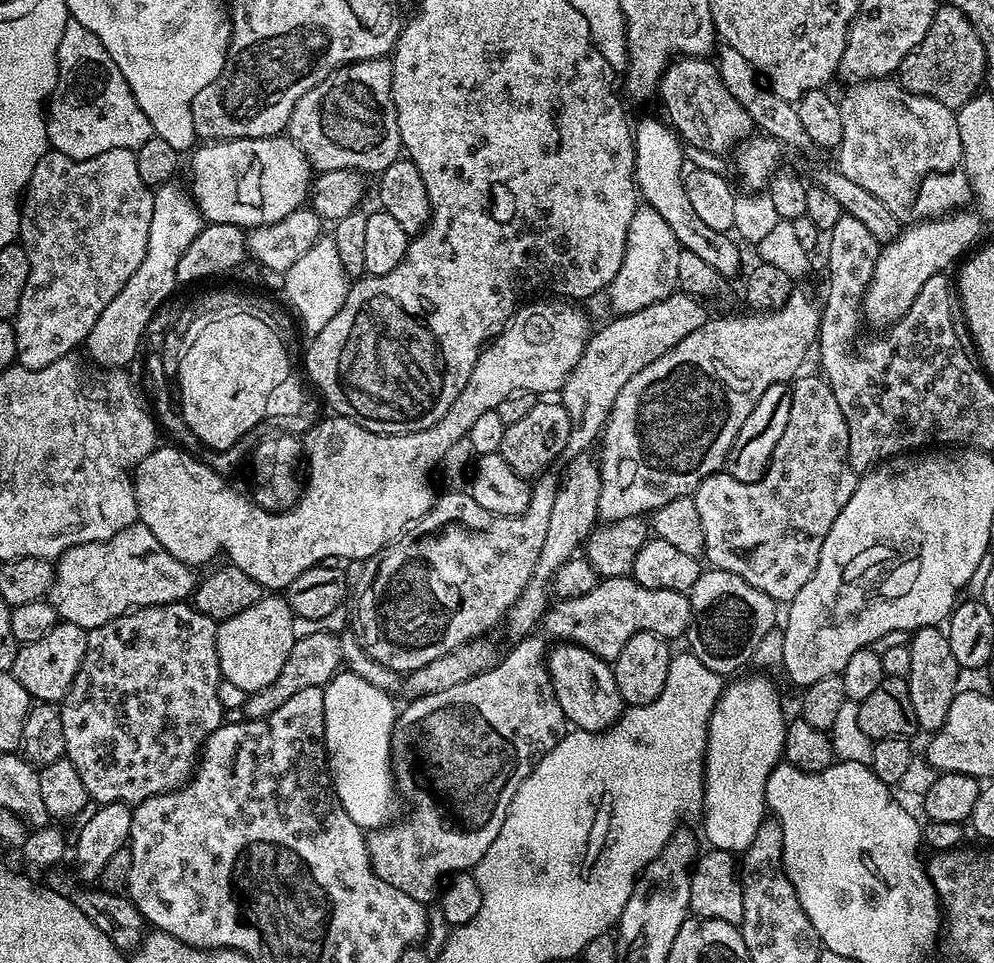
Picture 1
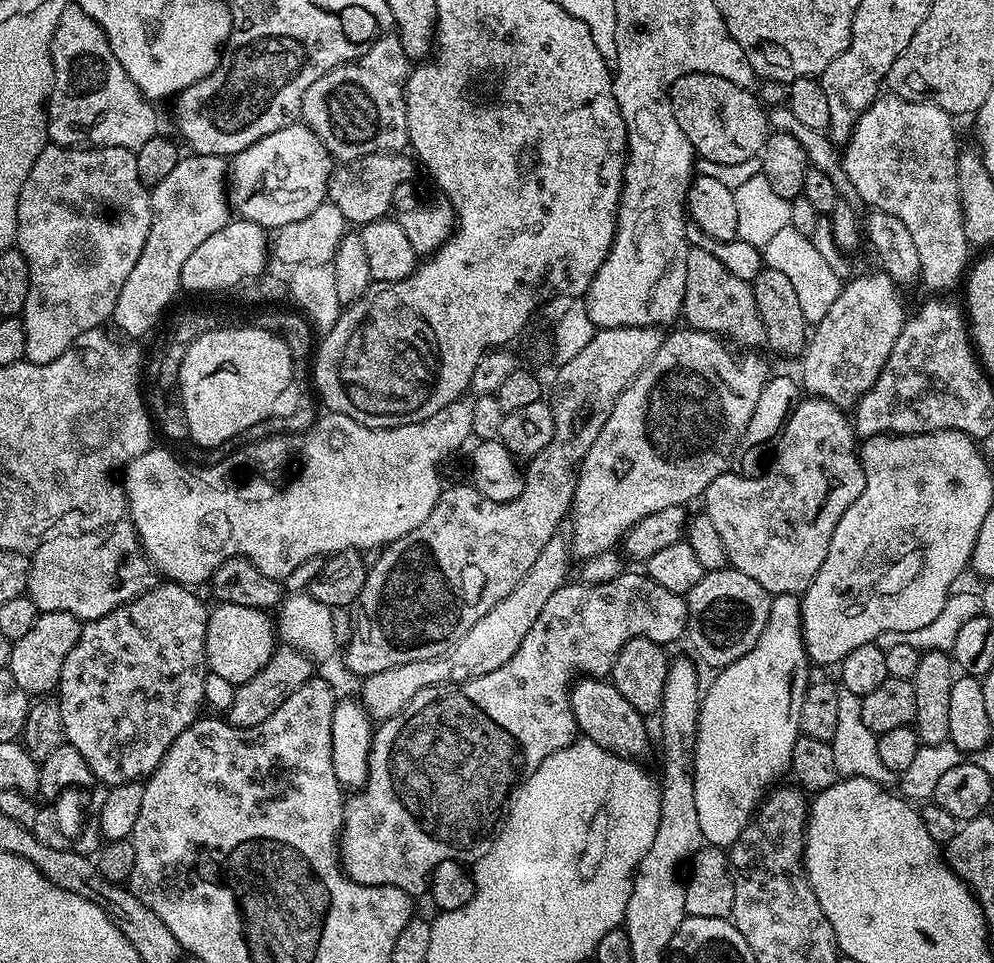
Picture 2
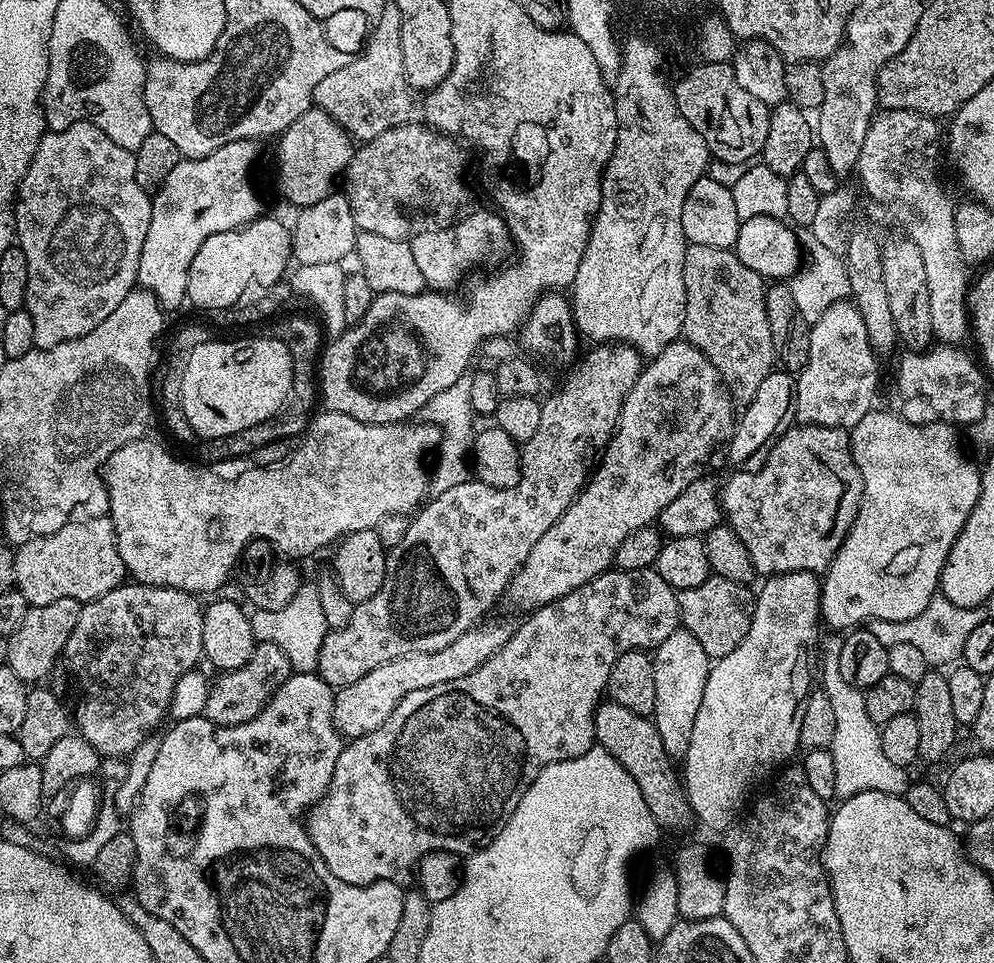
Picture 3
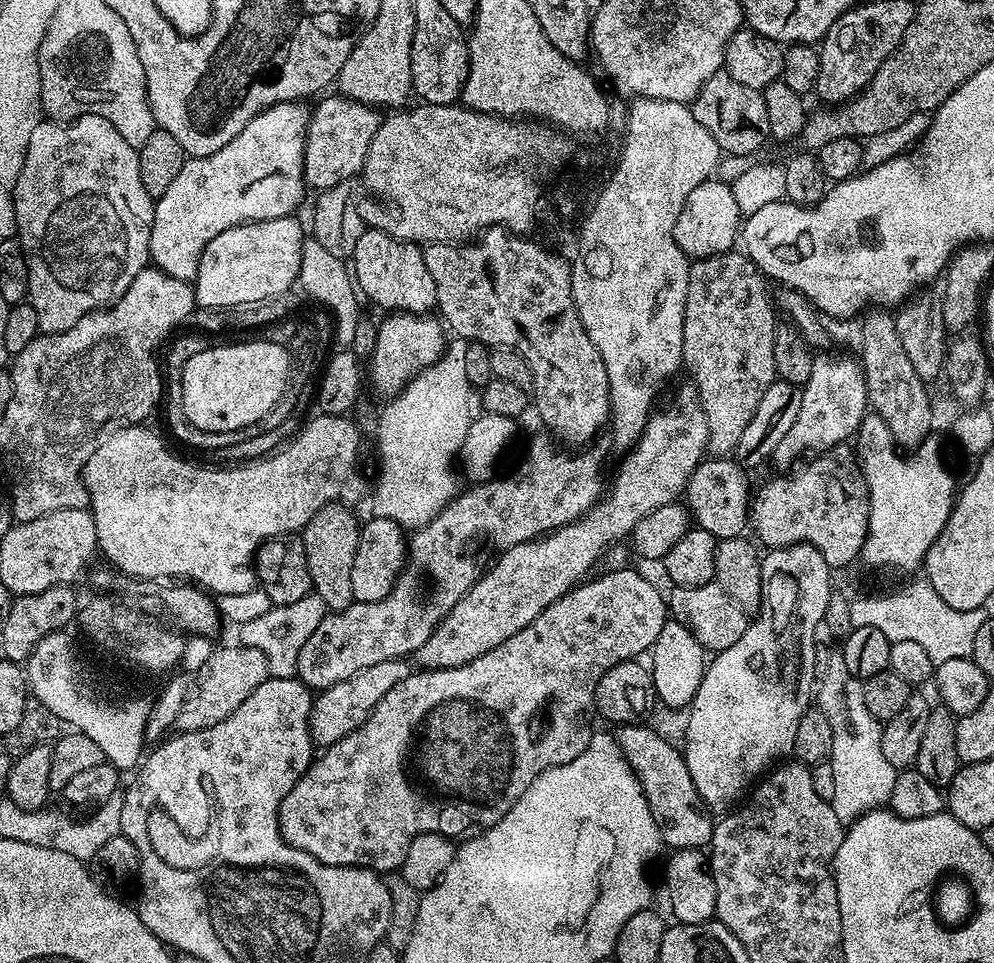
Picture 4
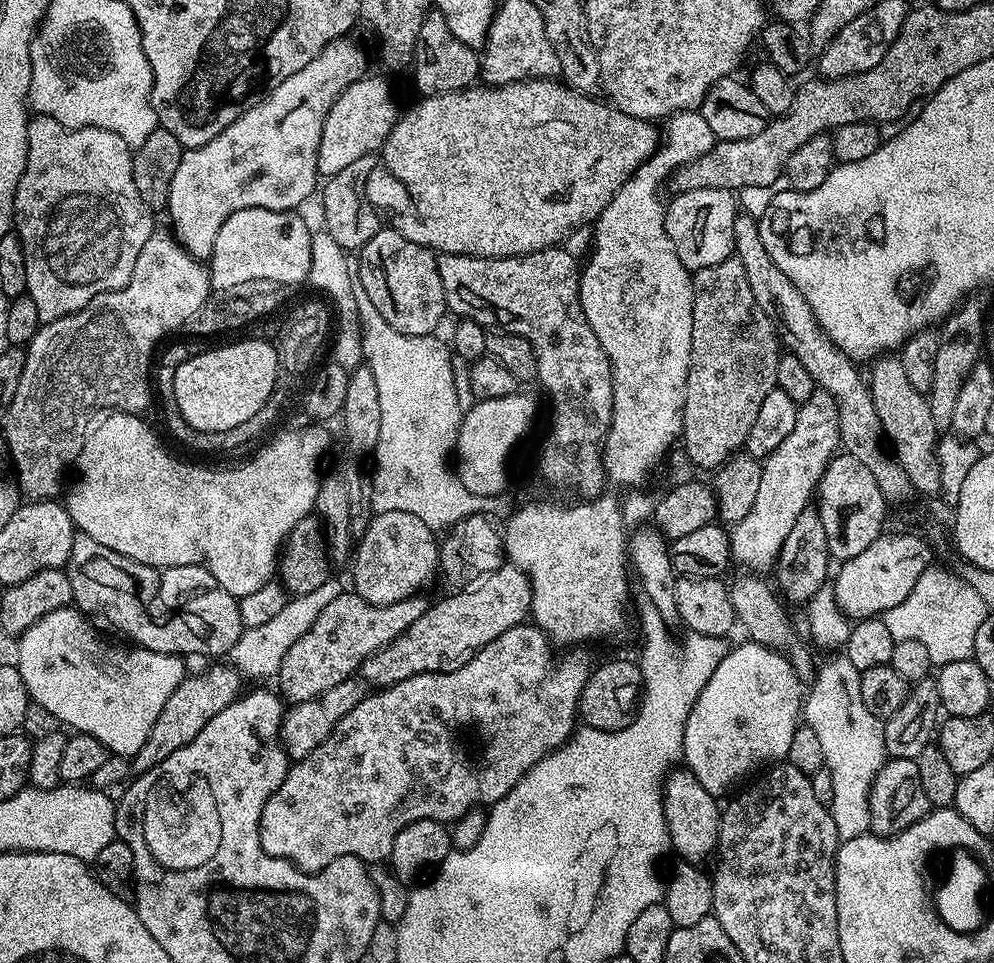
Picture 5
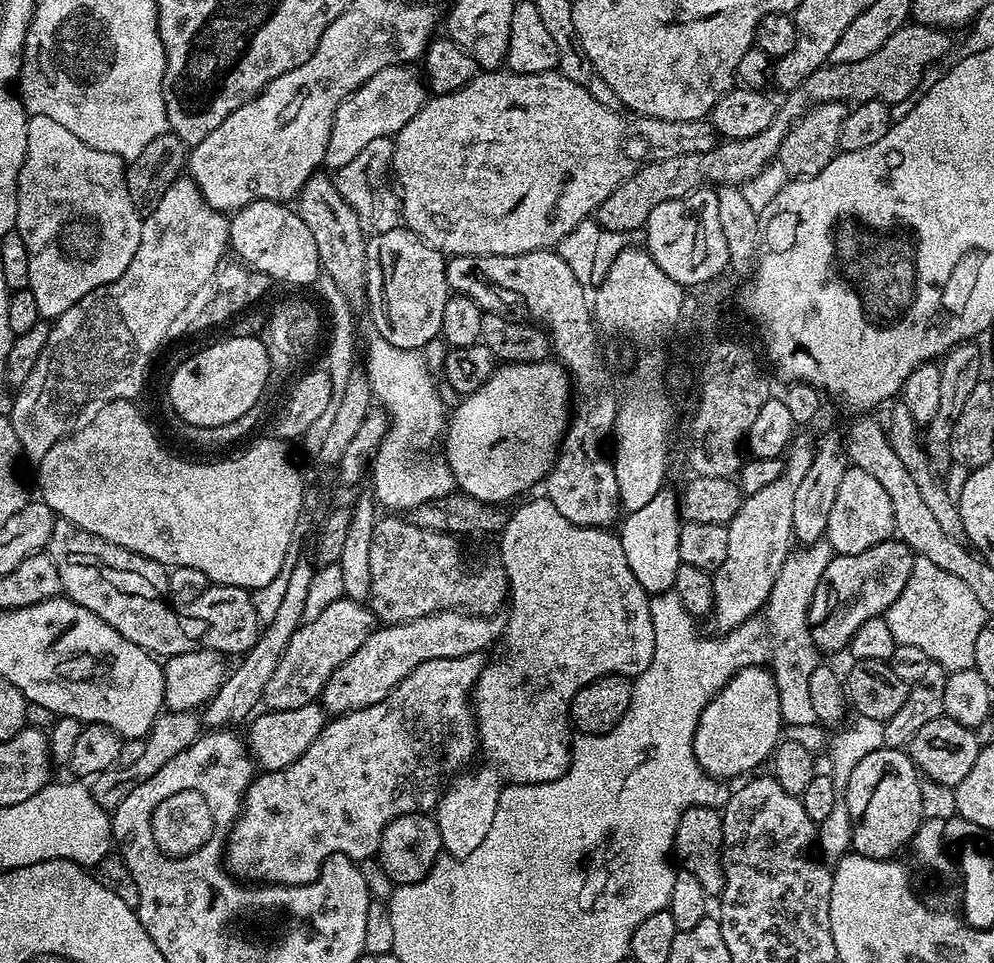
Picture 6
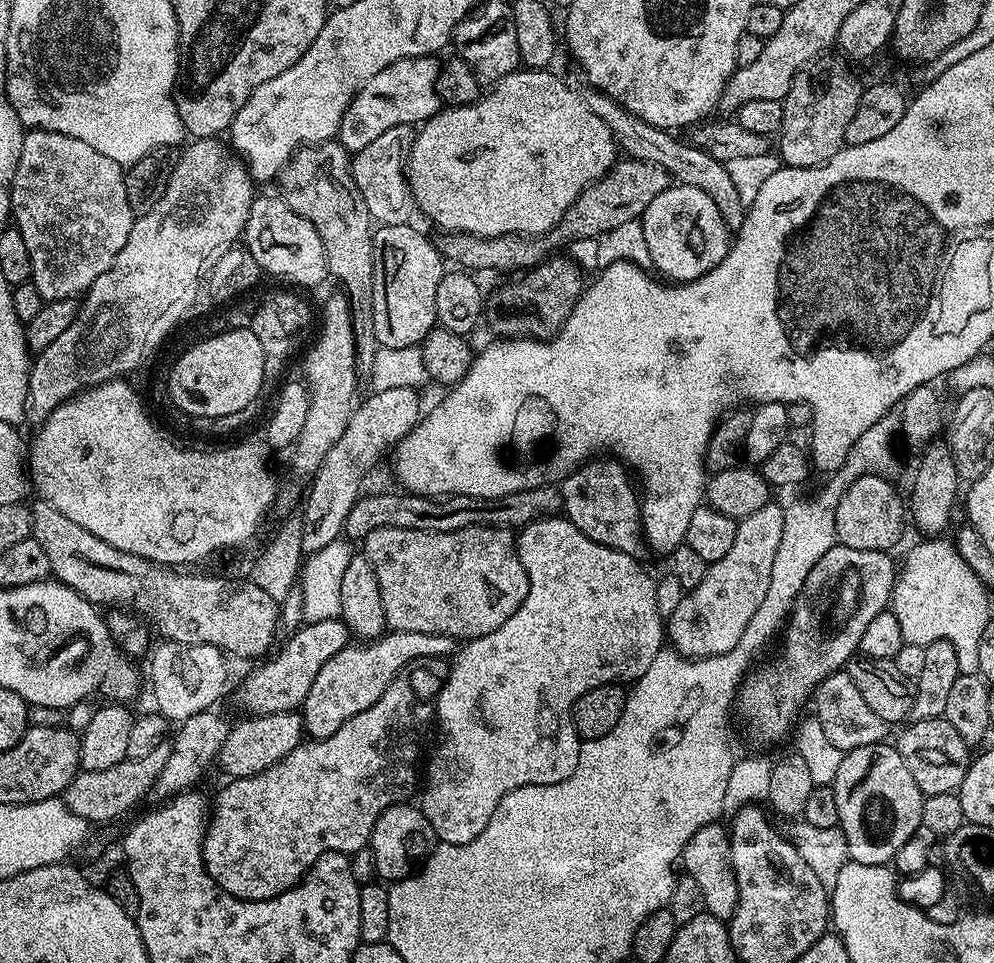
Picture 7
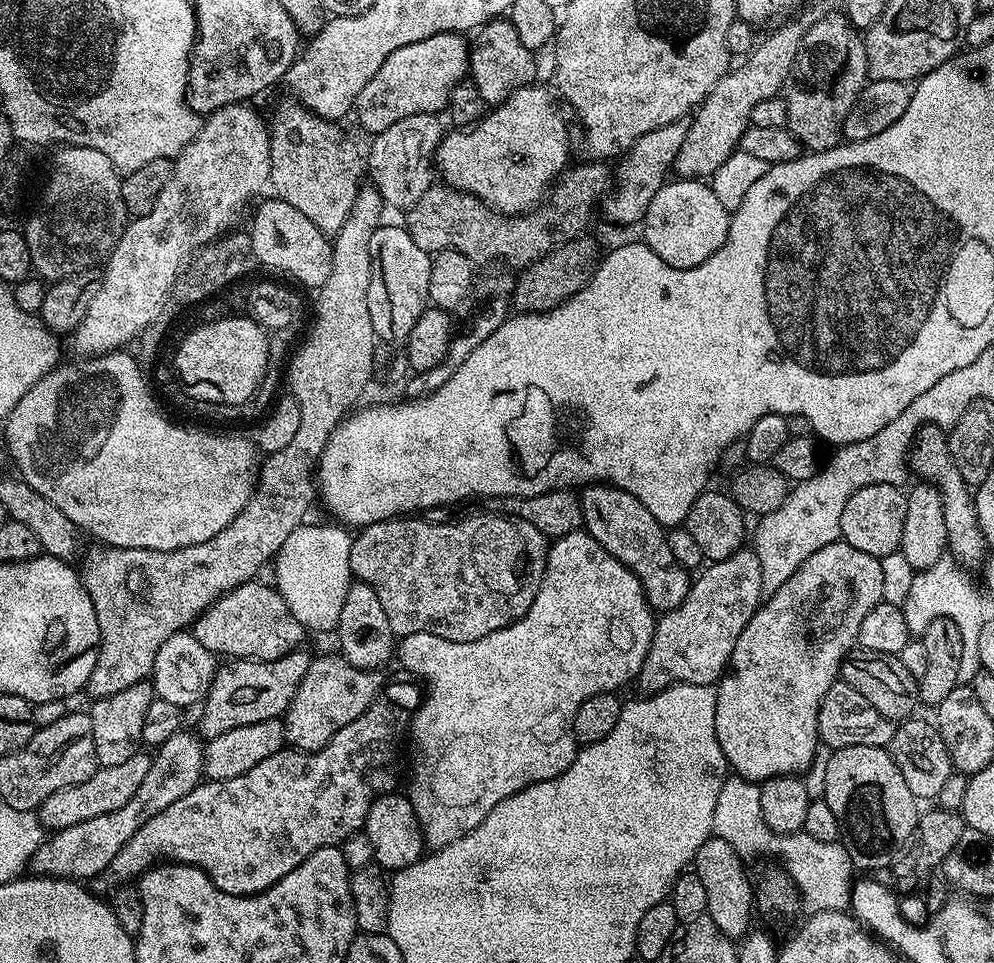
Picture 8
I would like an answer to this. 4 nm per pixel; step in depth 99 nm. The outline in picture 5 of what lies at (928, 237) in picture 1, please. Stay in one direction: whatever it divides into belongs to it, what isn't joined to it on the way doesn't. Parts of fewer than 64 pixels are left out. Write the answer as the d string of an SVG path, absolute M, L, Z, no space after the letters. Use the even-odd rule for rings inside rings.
M816 390L808 401L797 407L794 430L790 430L789 436L761 463L762 483L758 486L754 506L750 506L750 512L746 514L746 518L742 518L742 522L731 525L732 558L737 565L740 563L744 567L741 569L752 574L764 574L767 573L767 568L769 571L775 565L778 554L782 550L782 542L786 542L798 514L802 514L813 501L814 493L819 489L822 474L833 456L837 455L840 447L838 406L830 394Z

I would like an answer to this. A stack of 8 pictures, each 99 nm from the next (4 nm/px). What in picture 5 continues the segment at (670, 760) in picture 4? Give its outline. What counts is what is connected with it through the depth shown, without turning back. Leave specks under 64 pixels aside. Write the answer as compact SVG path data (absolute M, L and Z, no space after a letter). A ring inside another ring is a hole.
M669 772L667 780L664 781L664 817L671 851L676 851L681 861L700 864L708 855L711 857L717 851L720 843L721 811L717 797L711 796L706 786L702 786L702 782L698 782L698 778L694 778L692 772Z

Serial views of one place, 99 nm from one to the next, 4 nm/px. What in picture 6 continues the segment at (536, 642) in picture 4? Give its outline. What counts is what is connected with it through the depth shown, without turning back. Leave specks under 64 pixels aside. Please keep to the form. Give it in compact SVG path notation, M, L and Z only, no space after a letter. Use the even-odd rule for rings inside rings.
M484 652L466 654L462 658L438 658L437 660L427 660L422 662L401 684L382 702L374 702L374 706L359 708L353 712L345 712L342 716L332 716L324 725L324 729L310 742L310 747L306 749L306 754L290 766L282 770L273 772L261 771L248 787L248 792L244 796L244 802L240 806L240 817L236 819L231 832L228 833L228 843L226 845L226 867L237 880L241 882L259 882L266 884L309 884L318 878L322 866L334 854L348 856L357 862L361 860L373 859L380 851L382 834L394 818L422 812L431 813L436 804L440 801L441 795L446 785L457 774L465 771L473 763L472 755L475 757L478 752L478 737L476 734L476 718L470 697L476 687L476 680L482 674L486 656Z

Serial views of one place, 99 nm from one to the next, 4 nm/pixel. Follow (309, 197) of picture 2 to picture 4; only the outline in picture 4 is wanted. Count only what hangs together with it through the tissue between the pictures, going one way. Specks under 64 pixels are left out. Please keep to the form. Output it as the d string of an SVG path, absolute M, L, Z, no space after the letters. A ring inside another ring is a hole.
M325 95L320 105L311 109L308 118L308 133L304 146L304 183L309 189L333 188L352 180L363 169L366 150L378 134L381 113L370 104L350 100L346 96Z

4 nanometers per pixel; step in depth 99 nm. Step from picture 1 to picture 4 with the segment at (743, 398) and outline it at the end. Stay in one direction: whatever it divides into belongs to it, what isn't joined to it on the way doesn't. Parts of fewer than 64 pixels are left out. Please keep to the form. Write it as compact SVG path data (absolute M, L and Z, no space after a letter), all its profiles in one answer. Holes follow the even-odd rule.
M691 391L688 392L682 393L676 404L662 409L661 412L653 411L649 415L643 434L623 453L624 461L620 464L620 473L610 480L606 495L592 505L588 515L580 517L572 524L563 524L535 540L515 544L499 553L501 556L497 558L496 565L485 576L483 573L477 579L472 589L456 603L454 610L450 610L450 614L442 618L434 634L430 634L430 638L426 638L424 645L415 652L414 660L420 663L417 665L421 669L457 668L466 662L474 662L474 658L482 658L482 654L494 650L494 646L502 646L506 638L514 638L518 630L526 630L526 626L530 626L530 622L534 622L534 618L538 618L538 614L542 614L546 606L562 599L581 583L589 575L587 572L599 562L600 555L615 540L620 540L623 536L625 539L631 533L632 527L646 514L650 514L650 510L658 510L658 506L666 506L681 499L682 493L688 487L689 478L708 452L706 416L699 399Z

